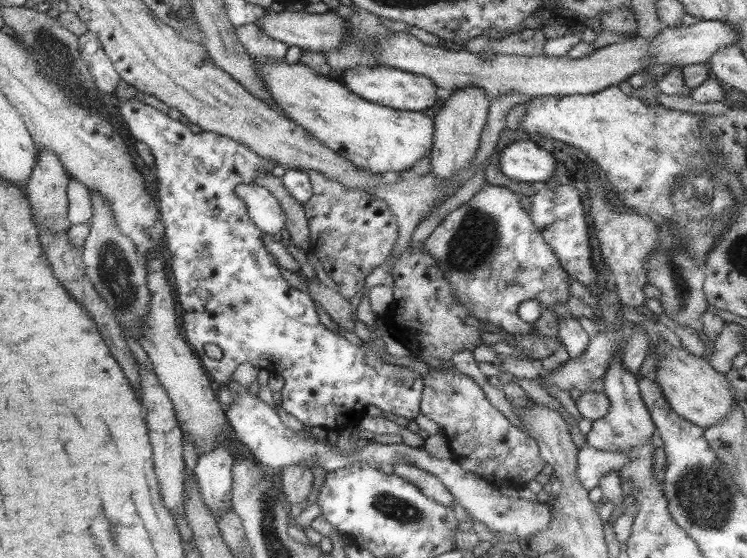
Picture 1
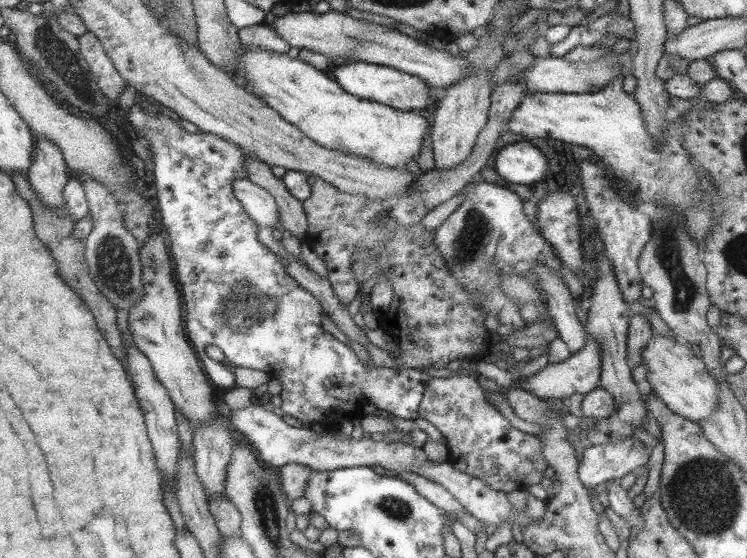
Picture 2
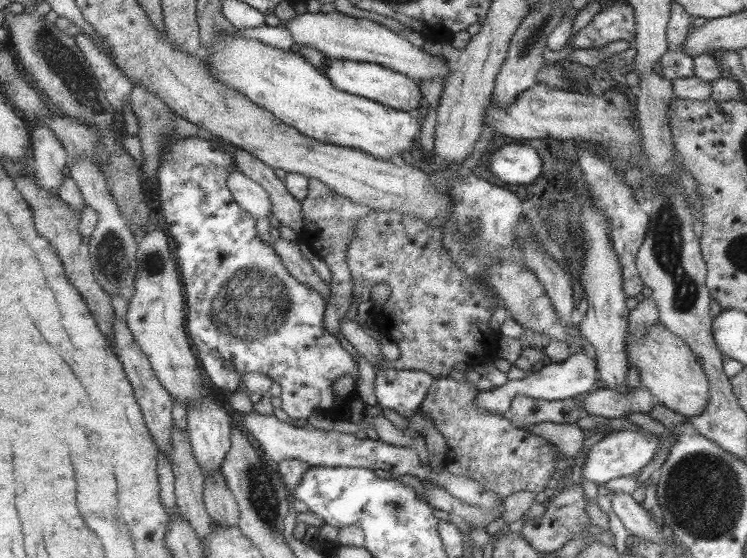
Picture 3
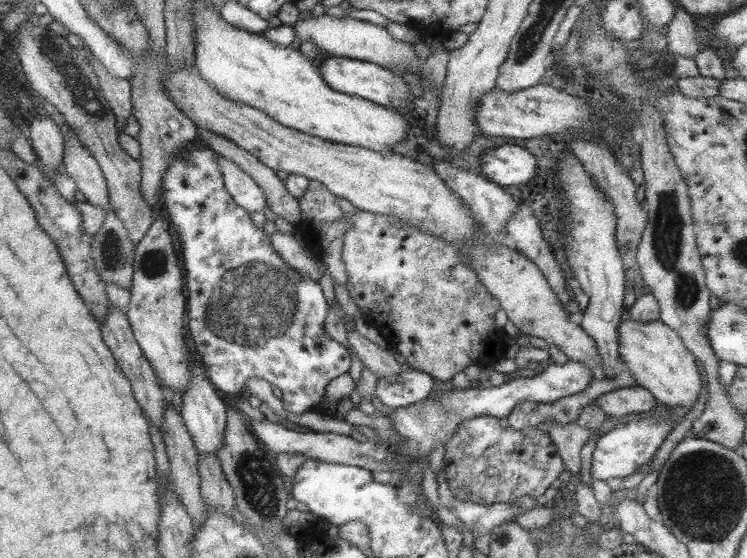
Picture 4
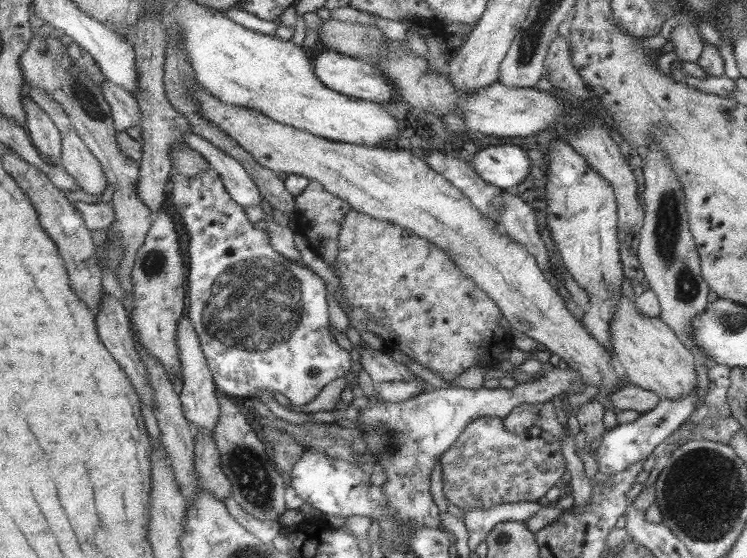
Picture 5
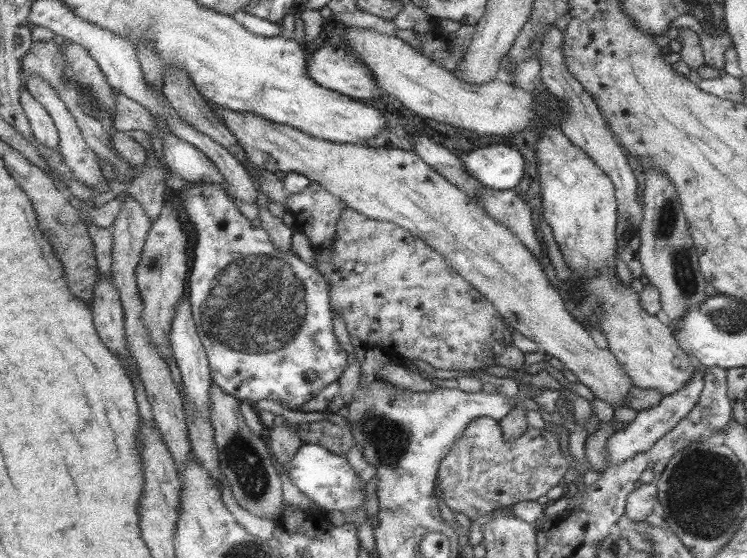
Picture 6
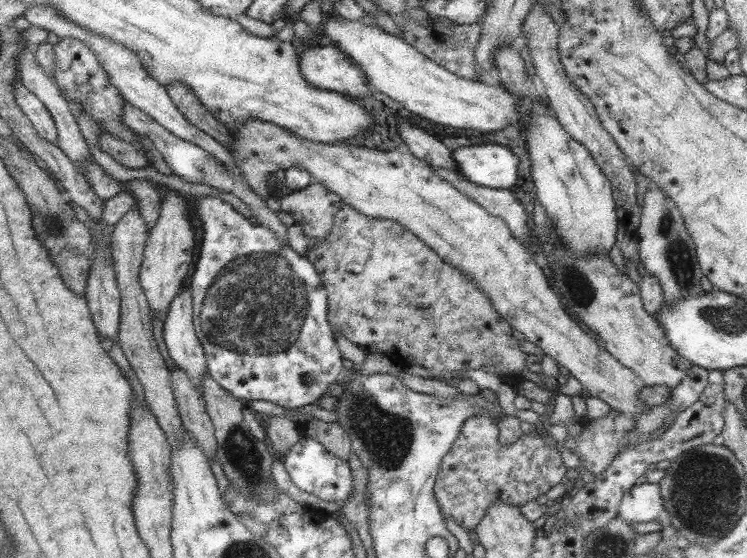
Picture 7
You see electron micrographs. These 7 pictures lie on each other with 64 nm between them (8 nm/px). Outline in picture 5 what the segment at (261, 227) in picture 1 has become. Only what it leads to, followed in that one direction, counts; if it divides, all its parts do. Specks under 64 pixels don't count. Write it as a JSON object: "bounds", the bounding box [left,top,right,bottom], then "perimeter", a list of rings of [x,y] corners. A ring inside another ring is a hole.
{"bounds":[184,132,260,209],"perimeter":[[[191,132],[184,135],[184,144],[200,154],[203,160],[216,172],[223,189],[237,205],[244,209],[259,204],[260,194],[256,184],[251,181],[245,170],[233,158],[226,156],[223,150],[215,148],[207,140]]]}

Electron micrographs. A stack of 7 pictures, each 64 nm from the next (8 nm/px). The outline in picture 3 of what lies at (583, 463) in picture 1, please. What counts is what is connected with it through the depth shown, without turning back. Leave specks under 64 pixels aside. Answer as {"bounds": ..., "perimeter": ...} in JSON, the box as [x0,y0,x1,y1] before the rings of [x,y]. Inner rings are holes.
{"bounds":[580,426,659,485],"perimeter":[[[639,426],[637,427],[637,431],[626,429],[611,432],[591,445],[587,450],[587,456],[585,456],[580,480],[590,480],[596,485],[603,484],[613,478],[629,476],[633,472],[641,470],[643,466],[647,466],[657,450],[659,440],[656,434],[645,432]]]}

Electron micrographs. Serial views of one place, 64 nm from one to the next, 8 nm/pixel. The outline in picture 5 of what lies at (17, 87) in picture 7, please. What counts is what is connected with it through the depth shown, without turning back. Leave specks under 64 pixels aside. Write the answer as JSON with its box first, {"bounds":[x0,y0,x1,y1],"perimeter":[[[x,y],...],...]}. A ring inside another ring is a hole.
{"bounds":[22,97,61,164],"perimeter":[[[29,97],[22,100],[26,114],[25,132],[38,154],[49,164],[58,164],[61,156],[61,136],[46,113]]]}

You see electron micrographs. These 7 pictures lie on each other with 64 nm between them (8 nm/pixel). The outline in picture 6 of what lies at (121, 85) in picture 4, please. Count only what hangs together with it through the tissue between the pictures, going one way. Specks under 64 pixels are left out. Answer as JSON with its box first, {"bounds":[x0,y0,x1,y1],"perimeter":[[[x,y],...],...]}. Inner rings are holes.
{"bounds":[113,92,154,134],"perimeter":[[[114,92],[114,102],[116,104],[113,125],[116,131],[126,133],[131,130],[141,130],[146,134],[152,134],[154,121],[148,110],[119,92]]]}

